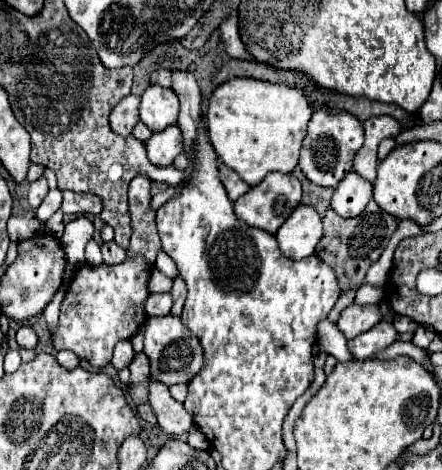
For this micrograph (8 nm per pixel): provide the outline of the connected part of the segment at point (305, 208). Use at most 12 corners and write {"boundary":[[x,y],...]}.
{"boundary":[[300,204],[276,232],[290,260],[314,254],[322,218]]}

